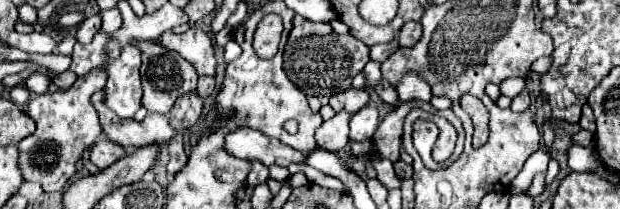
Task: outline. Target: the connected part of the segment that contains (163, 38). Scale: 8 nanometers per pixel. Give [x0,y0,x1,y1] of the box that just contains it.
[157,27,217,75]

